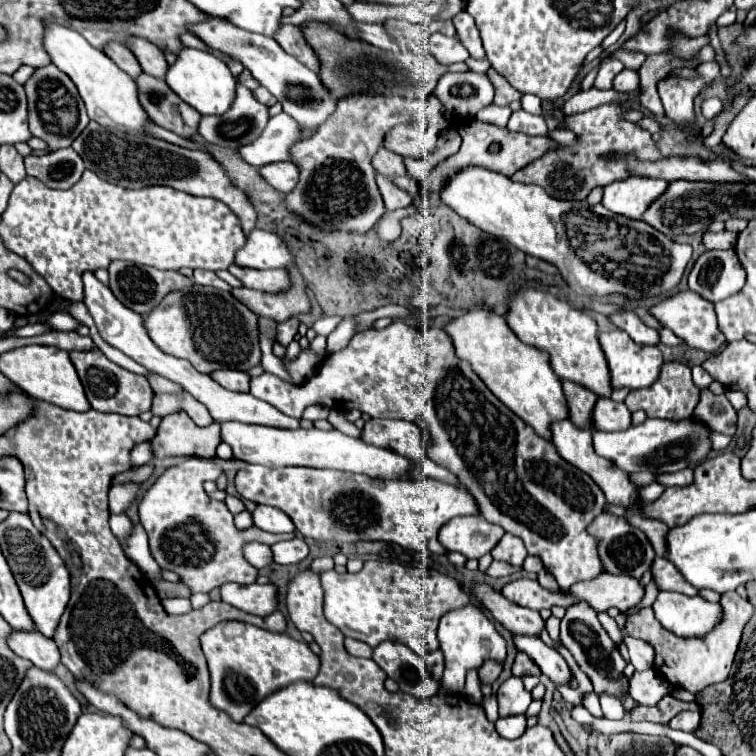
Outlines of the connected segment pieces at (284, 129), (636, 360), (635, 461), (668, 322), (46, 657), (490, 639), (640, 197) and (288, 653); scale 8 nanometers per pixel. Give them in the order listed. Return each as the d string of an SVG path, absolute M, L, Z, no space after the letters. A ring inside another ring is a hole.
M280 112L278 116L270 118L268 126L260 134L260 138L256 138L256 142L240 148L240 156L252 166L290 160L290 148L300 140L300 124L292 116Z
M622 330L600 334L600 346L606 354L614 388L646 388L660 376L664 360L656 346L640 346Z
M684 418L680 422L672 420L646 420L638 426L632 426L624 432L596 432L594 434L594 450L598 456L612 460L622 470L634 472L678 472L686 466L700 464L712 450L712 430L708 426L700 426L700 422L692 422L692 418Z
M678 292L668 300L662 300L660 304L656 304L654 308L650 308L650 312L670 330L674 330L674 334L678 338L682 338L688 346L696 348L696 350L704 350L704 352L718 352L724 344L726 338L722 334L722 330L718 328L716 322L716 310L714 310L714 302L706 302L706 298L700 298L700 294L696 292Z
M12 632L8 646L34 666L52 672L60 664L60 652L52 638L44 638L40 632Z
M474 604L462 606L460 610L450 610L448 614L444 614L444 618L440 618L438 642L440 642L440 650L444 652L444 658L446 658L442 686L452 692L464 690L464 678L470 668L480 668L482 662L488 658L494 658L494 660L506 658L506 640L498 634L498 630L486 618L486 614Z
M632 176L624 182L612 182L604 186L602 204L614 212L628 218L642 218L642 212L666 190L666 180Z
M220 622L206 630L200 642L212 672L210 704L226 712L234 722L242 722L244 716L264 700L264 696L300 680L312 682L320 670L320 658L306 642L294 640L288 634L274 634L246 622Z

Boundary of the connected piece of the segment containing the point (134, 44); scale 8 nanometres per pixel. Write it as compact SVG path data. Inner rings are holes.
M134 38L128 48L134 52L134 56L138 58L142 70L154 78L160 78L164 80L164 74L168 72L168 64L166 64L166 58L164 54L150 42L142 40L142 38Z

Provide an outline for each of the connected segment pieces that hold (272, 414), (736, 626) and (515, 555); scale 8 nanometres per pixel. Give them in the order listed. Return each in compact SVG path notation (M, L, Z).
M84 272L82 274L84 280L84 304L90 312L90 316L96 322L96 328L100 332L100 336L114 348L118 348L120 352L124 352L126 356L130 356L132 360L136 360L138 364L142 364L144 368L158 372L166 378L170 378L172 382L182 384L198 402L202 402L214 422L224 422L224 420L238 420L238 422L246 422L246 424L262 424L262 426L274 426L274 428L288 428L288 430L296 430L300 428L300 420L298 418L290 418L286 414L280 414L280 410L276 410L272 404L258 400L252 394L242 394L242 392L230 392L224 390L222 386L218 386L216 382L212 382L212 378L208 374L200 374L194 366L190 366L188 360L180 360L172 354L164 354L154 342L152 338L148 338L148 332L144 330L144 316L136 314L132 310L128 310L122 302L116 300L116 296L112 294L112 290L102 284L92 272Z
M736 592L722 594L720 604L724 606L724 618L704 638L682 638L680 640L676 634L672 634L660 626L660 622L654 618L654 612L650 606L638 610L636 614L628 614L624 630L628 636L646 640L648 644L654 646L654 650L656 650L654 668L660 670L660 674L664 674L664 678L672 686L680 686L692 694L700 694L706 686L724 682L724 678L728 678L740 638L742 638L742 630L754 614L754 606L746 598L740 598Z
M508 532L504 534L504 538L500 538L500 542L492 548L490 554L494 560L504 560L504 562L510 562L516 566L522 566L524 558L528 556L524 542L520 538L516 538L514 534L508 534Z

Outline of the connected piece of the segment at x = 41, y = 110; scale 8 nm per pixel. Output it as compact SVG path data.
M54 64L36 68L34 74L24 84L28 96L28 116L30 116L30 132L36 138L48 142L48 150L60 150L74 142L74 138L88 126L88 116L84 102L74 86L74 82Z

